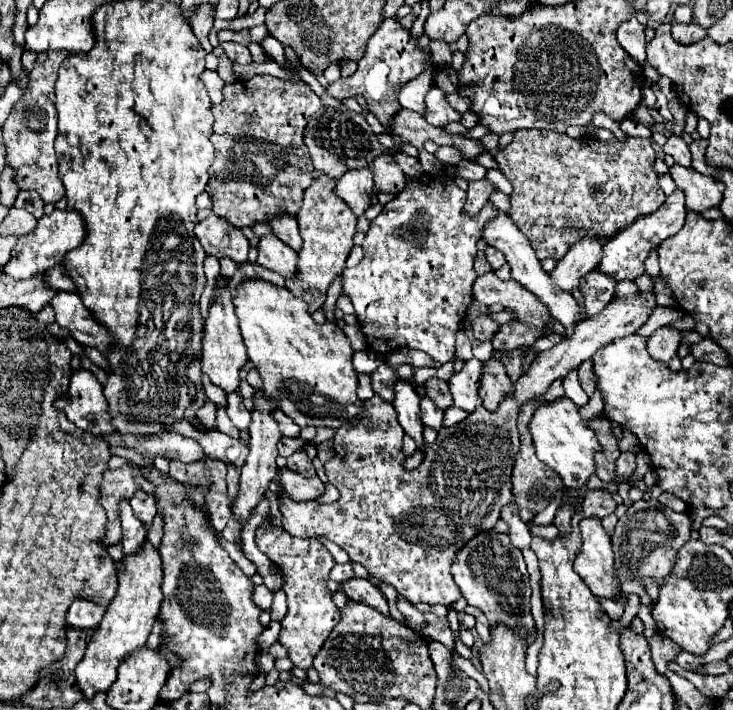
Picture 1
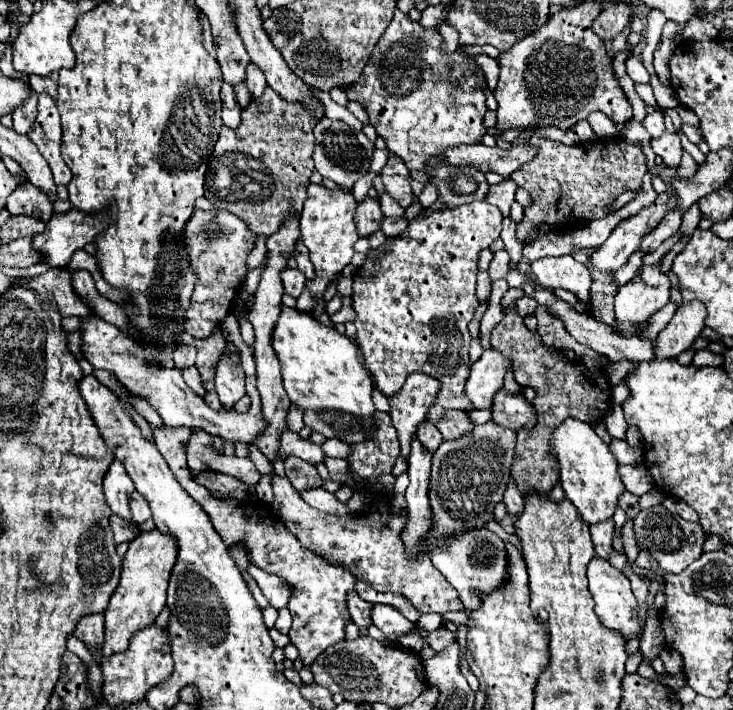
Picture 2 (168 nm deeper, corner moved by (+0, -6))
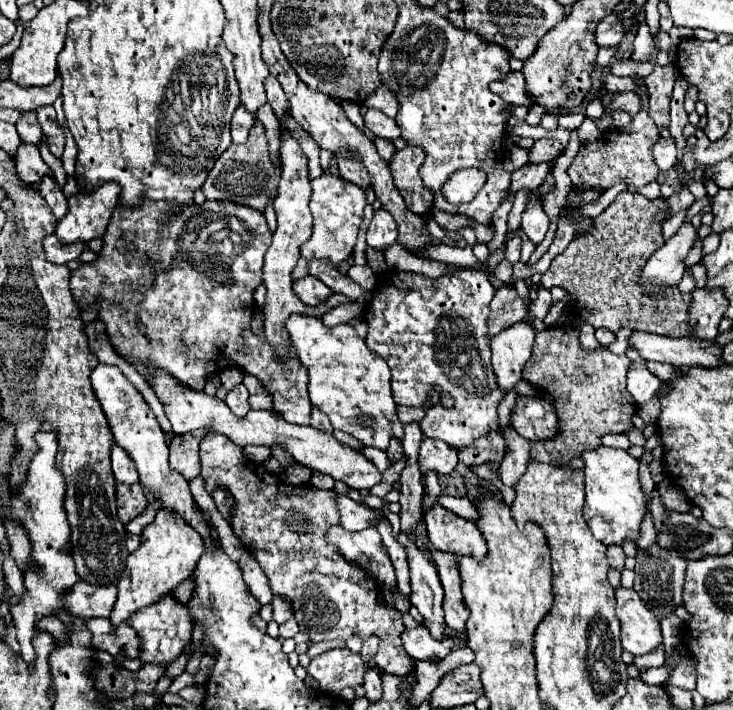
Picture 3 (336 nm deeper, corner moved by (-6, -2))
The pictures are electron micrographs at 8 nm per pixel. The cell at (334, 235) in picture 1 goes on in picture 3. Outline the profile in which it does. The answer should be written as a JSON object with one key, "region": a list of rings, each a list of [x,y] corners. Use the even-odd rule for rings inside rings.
{"region":[[[323,173],[311,181],[311,213],[313,213],[313,235],[301,247],[301,257],[305,259],[329,259],[335,267],[347,261],[355,247],[357,231],[363,221],[363,207],[367,205],[365,191],[341,177]]]}

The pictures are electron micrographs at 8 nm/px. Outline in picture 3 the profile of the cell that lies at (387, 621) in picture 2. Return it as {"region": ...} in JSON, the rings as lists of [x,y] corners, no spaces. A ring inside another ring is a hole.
{"region":[[[423,625],[405,627],[403,633],[401,633],[401,641],[403,641],[405,651],[411,657],[421,659],[421,661],[431,661],[435,657],[445,657],[451,651],[451,647],[453,647],[451,639],[445,639],[445,641],[433,639],[429,635],[427,627],[423,627]]]}

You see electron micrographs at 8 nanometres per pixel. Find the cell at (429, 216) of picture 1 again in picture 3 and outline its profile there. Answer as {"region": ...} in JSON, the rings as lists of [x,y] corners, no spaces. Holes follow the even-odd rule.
{"region":[[[457,269],[453,273],[431,279],[421,273],[397,271],[393,275],[379,275],[377,287],[387,291],[371,291],[371,301],[367,305],[365,321],[369,325],[365,343],[367,347],[383,357],[391,369],[391,391],[397,405],[421,407],[425,411],[421,431],[425,437],[441,439],[451,447],[471,445],[479,435],[489,429],[499,429],[497,425],[497,405],[503,397],[495,383],[491,369],[491,349],[487,337],[487,317],[489,301],[495,289],[491,287],[487,275],[475,269]],[[437,391],[441,397],[451,395],[455,405],[449,409],[441,401],[429,405],[429,393]]]}

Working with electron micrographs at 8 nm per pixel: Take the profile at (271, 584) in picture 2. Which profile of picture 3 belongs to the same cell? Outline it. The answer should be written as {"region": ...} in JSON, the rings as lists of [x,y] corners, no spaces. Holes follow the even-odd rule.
{"region":[[[273,595],[273,603],[271,605],[273,605],[273,619],[277,623],[283,623],[283,621],[293,617],[291,603],[287,603],[287,599],[283,599],[281,595]]]}

